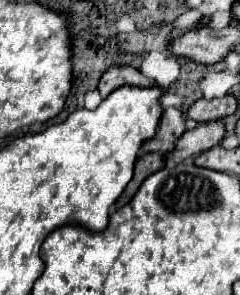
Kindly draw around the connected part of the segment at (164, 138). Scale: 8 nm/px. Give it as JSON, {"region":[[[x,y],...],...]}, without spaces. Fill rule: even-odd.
{"region":[[[164,108],[162,116],[160,116],[160,124],[158,124],[158,132],[154,134],[154,138],[146,140],[142,144],[142,152],[170,152],[176,144],[176,140],[182,136],[184,132],[184,118],[182,112],[178,108]]]}

